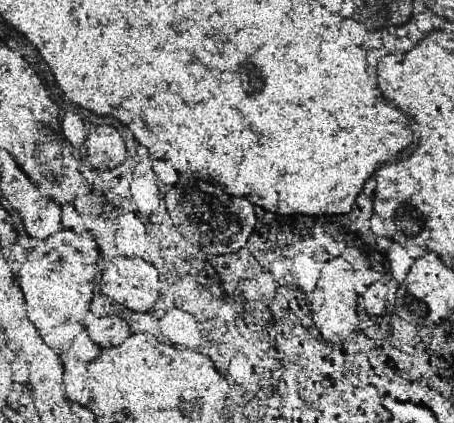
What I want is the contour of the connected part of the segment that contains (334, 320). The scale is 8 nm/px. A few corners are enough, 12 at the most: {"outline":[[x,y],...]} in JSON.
{"outline":[[343,257],[323,265],[311,315],[325,341],[357,327],[355,275]]}

